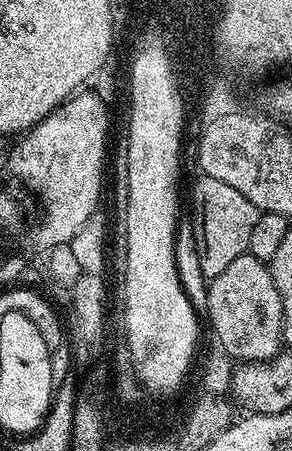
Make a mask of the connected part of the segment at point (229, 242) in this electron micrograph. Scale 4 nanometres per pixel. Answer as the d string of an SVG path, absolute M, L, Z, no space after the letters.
M206 174L199 178L192 187L192 239L196 242L196 263L204 279L209 281L240 255L248 253L254 221L258 221L262 212L233 186Z

